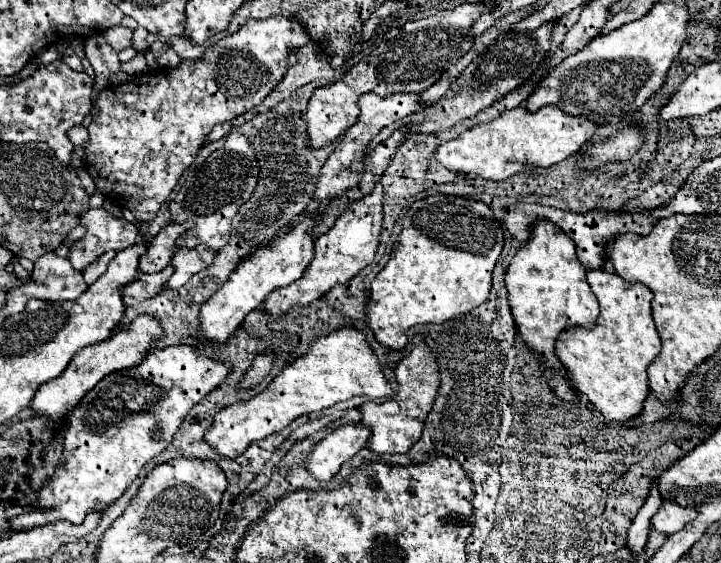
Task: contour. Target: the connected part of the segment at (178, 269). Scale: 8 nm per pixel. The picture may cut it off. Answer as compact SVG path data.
M196 246L196 248L180 248L174 258L172 258L172 266L174 266L174 274L168 282L168 288L180 288L184 286L196 272L204 270L206 266L210 266L210 262L214 260L216 250L210 250L208 246Z

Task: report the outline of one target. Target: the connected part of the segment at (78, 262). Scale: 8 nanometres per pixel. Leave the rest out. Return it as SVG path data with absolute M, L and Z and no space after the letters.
M90 208L82 214L80 224L86 226L86 236L70 248L70 264L74 270L84 272L86 266L96 262L106 250L124 250L136 244L140 232L124 218L110 216L104 208Z

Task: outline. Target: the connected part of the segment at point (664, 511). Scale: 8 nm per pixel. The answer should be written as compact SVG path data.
M664 500L660 510L658 510L658 514L652 516L652 528L670 536L674 532L680 532L694 518L696 518L696 510L694 508L682 508L676 502Z

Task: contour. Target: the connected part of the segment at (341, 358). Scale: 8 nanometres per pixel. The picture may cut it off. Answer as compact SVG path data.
M342 326L330 336L316 340L306 356L300 356L292 364L288 364L258 396L248 402L236 402L220 410L204 440L222 456L236 458L254 440L262 440L290 426L302 414L320 412L354 396L386 400L390 398L390 394L392 388L382 374L380 360L370 348L366 334L354 326Z

